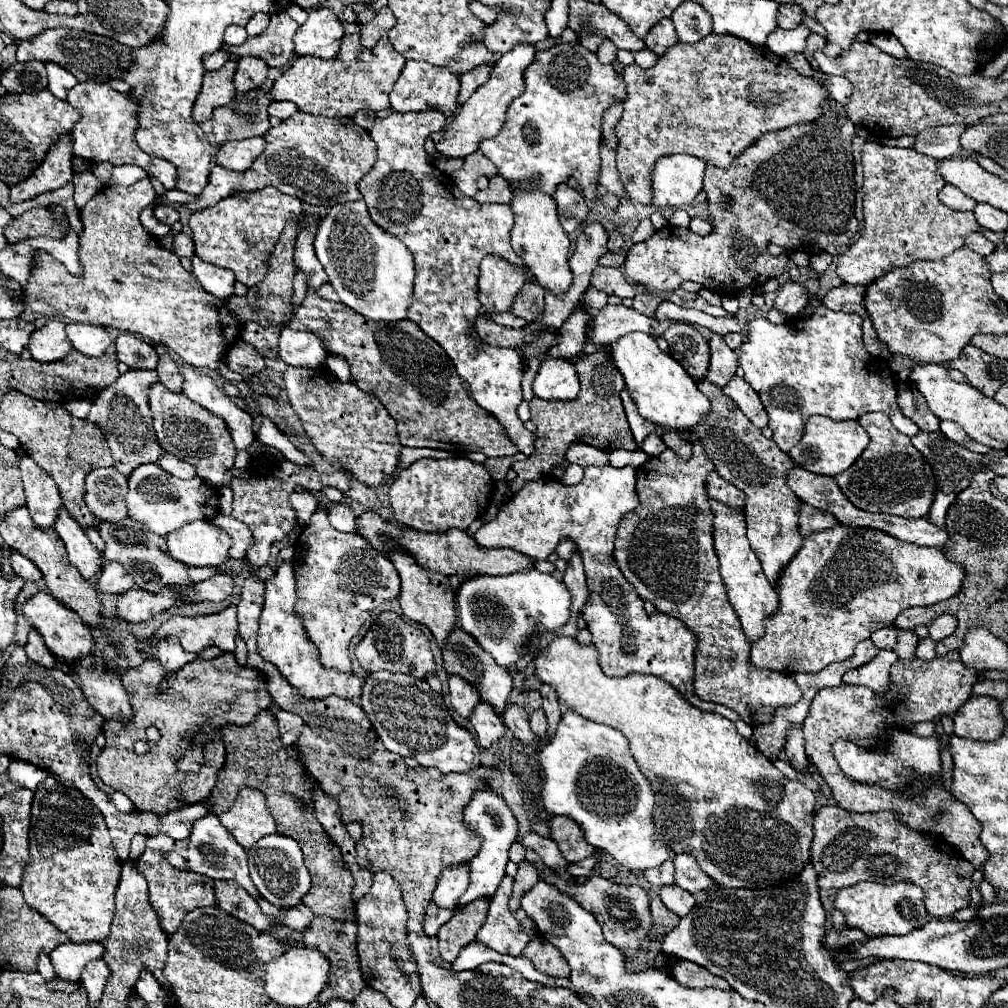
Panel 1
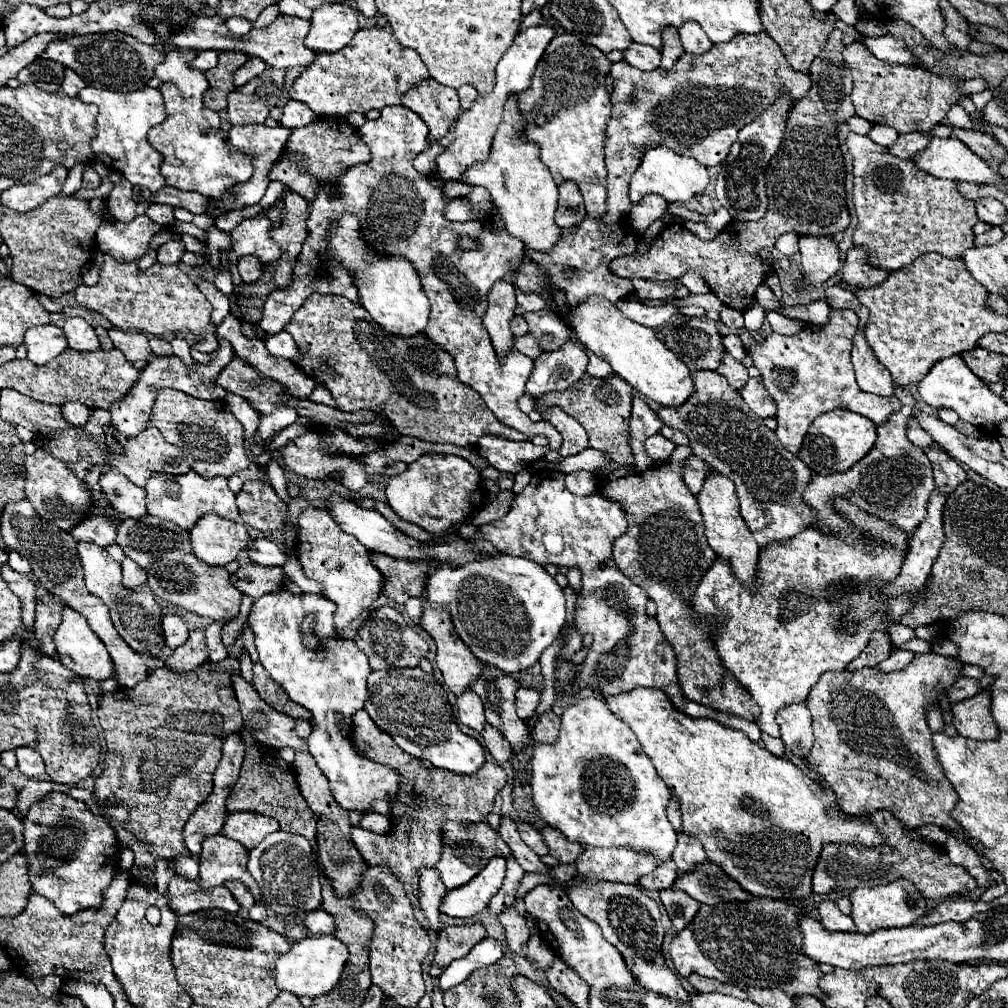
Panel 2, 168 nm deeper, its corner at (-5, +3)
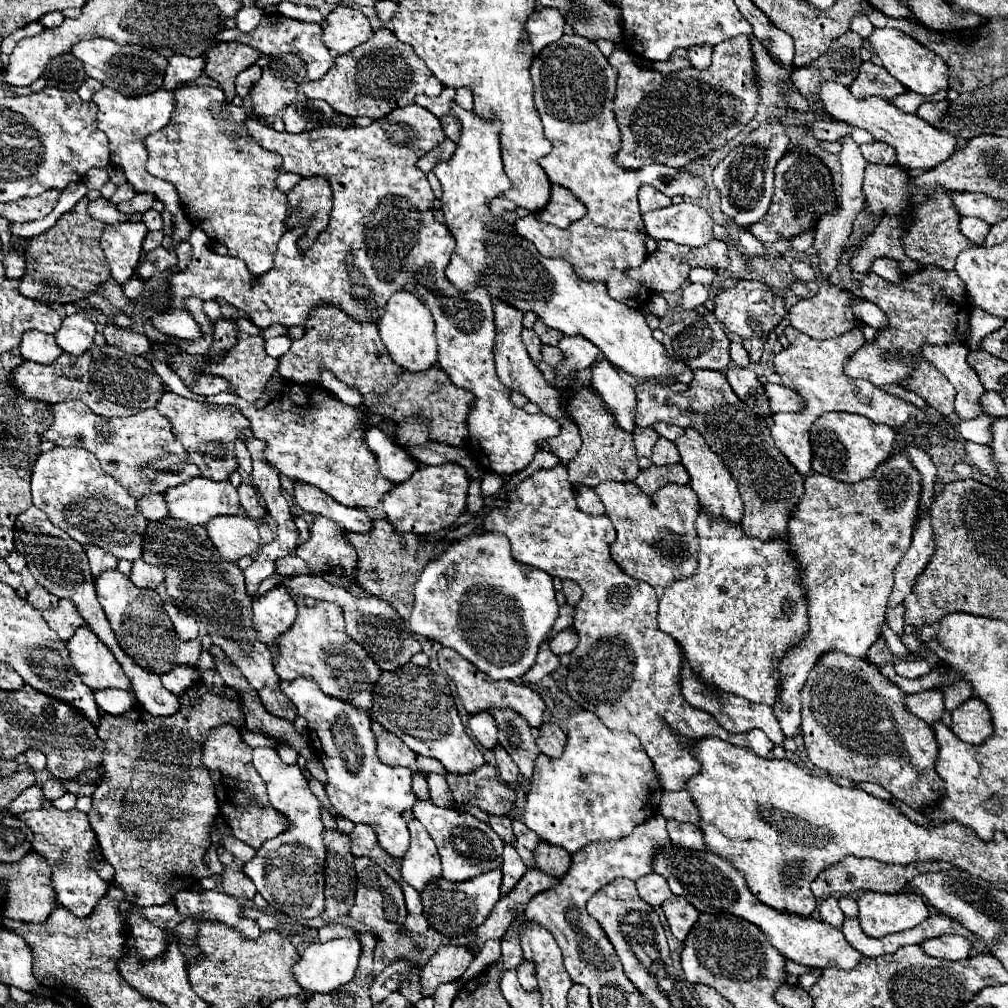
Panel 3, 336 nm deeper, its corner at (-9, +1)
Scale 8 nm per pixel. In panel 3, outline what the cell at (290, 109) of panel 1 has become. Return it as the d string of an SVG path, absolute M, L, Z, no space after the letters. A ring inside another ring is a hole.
M298 101L292 103L284 111L284 125L288 133L302 133L302 131L312 131L324 125L336 125L336 127L352 127L352 119L346 115L336 113L328 103L324 101Z

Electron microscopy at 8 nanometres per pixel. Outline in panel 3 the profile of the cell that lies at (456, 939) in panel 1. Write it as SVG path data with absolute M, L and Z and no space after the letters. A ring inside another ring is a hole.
M452 943L442 945L422 969L422 977L420 977L422 995L430 997L434 995L438 985L450 983L462 977L462 973L472 963L472 959L474 959L474 953L468 947L452 945Z

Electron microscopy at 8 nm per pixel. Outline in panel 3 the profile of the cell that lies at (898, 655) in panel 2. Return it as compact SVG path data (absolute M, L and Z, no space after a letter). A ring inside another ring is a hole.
M914 659L914 661L898 661L896 663L896 673L902 677L922 677L926 673L930 673L930 665L924 659Z

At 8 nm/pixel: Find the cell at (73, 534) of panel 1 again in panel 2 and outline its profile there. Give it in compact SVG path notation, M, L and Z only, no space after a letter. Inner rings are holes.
M78 543L78 553L82 559L84 575L86 575L86 587L92 595L102 599L106 607L110 609L112 623L120 637L136 651L142 655L158 657L160 651L164 649L164 635L162 635L162 609L156 603L152 591L146 587L144 589L128 589L122 585L122 569L120 563L116 563L106 549L96 547L92 543Z

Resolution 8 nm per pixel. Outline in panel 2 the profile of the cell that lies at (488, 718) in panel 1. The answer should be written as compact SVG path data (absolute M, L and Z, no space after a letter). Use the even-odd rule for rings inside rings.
M486 725L482 737L484 737L484 743L486 743L490 755L492 755L494 761L498 761L500 765L506 763L506 761L512 757L512 747L508 745L508 741L506 741L492 725Z

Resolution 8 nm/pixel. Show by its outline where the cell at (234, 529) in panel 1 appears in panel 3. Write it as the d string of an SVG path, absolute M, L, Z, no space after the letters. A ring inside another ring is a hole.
M288 555L288 557L276 561L276 573L282 577L292 577L292 575L308 573L308 567L304 567L304 561L300 557Z

